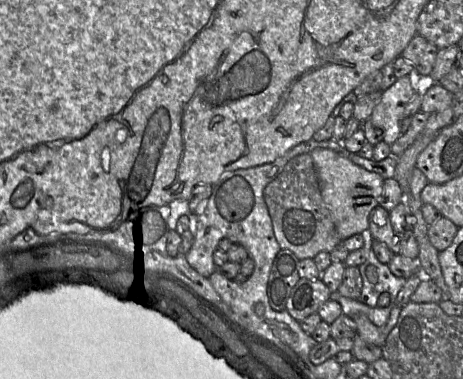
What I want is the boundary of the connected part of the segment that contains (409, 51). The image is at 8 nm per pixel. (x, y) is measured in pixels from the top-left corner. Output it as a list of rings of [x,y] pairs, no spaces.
[[[415,35],[401,56],[414,67],[416,77],[430,77],[439,49],[421,35]]]

